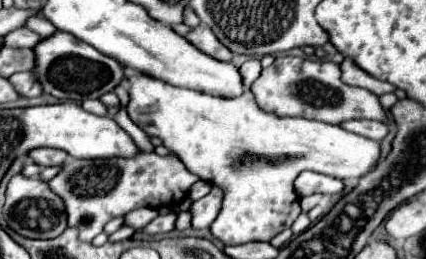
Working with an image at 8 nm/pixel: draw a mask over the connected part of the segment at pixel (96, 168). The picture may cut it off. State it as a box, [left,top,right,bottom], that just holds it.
[49,152,199,242]

